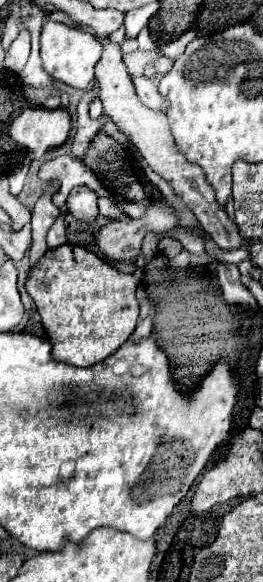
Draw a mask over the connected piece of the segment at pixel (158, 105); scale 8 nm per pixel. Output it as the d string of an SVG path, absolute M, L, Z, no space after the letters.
M140 77L140 79L134 81L134 85L136 85L136 93L138 93L140 101L142 101L146 107L150 107L150 109L154 109L154 111L160 111L160 113L166 113L168 103L162 99L162 95L158 93L158 87L156 87L150 79Z

